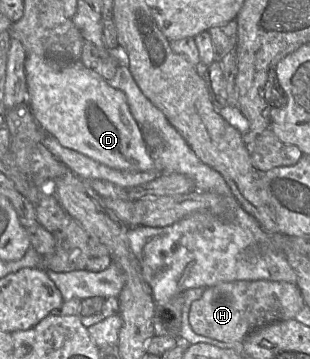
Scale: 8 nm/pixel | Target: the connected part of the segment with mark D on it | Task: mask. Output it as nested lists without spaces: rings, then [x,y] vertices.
[[[27,54],[24,69],[28,90],[27,104],[37,124],[46,134],[54,136],[62,146],[114,169],[158,171],[157,162],[144,142],[141,128],[133,118],[122,91],[111,87],[99,74],[85,67],[81,60],[63,62],[37,54]]]

